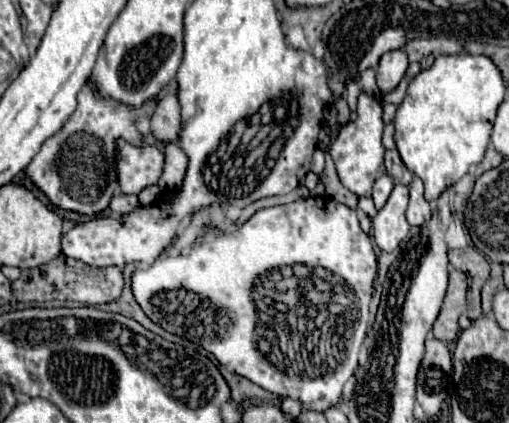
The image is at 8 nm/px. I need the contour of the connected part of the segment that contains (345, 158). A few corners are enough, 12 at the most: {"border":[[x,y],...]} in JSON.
{"border":[[361,92],[357,120],[331,146],[341,184],[371,196],[385,174],[381,102]]}

